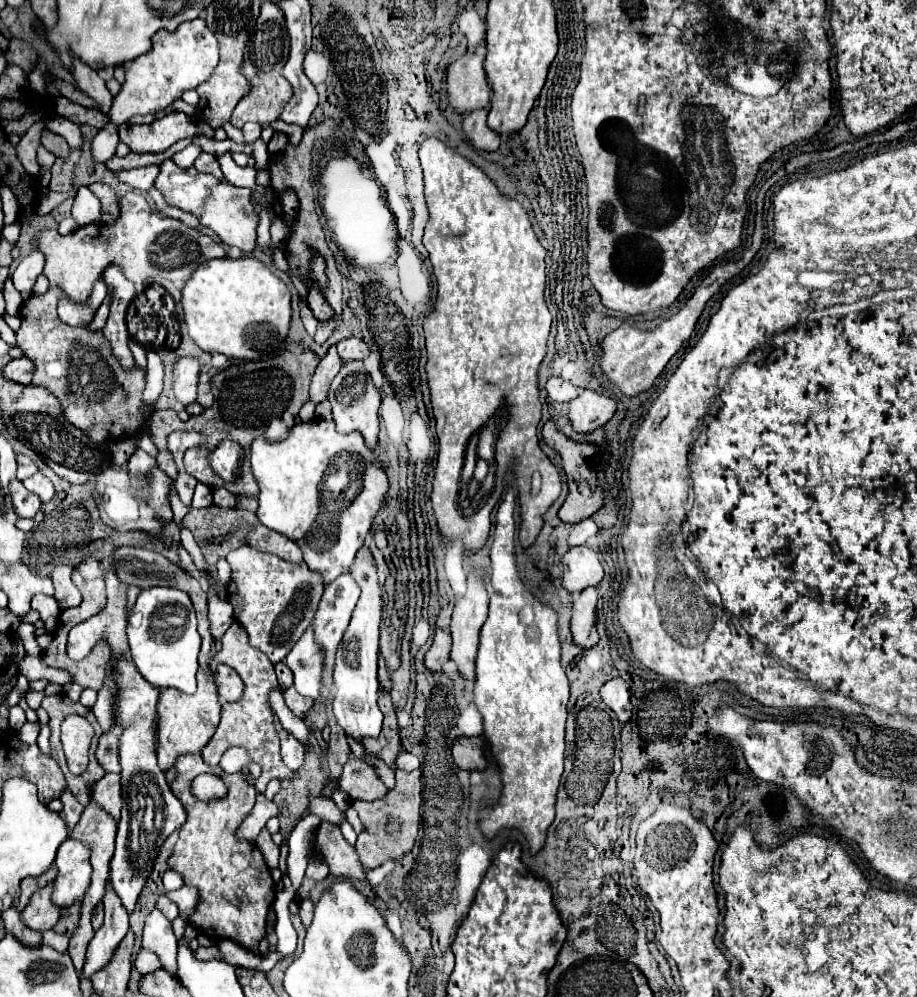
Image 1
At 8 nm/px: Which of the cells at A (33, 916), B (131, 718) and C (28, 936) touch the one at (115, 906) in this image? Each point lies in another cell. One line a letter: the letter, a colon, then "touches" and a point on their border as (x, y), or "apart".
A: apart
B: touches (120, 899)
C: apart

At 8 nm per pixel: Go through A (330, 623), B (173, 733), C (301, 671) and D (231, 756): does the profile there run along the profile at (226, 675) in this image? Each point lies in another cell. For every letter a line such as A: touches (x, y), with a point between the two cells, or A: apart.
A: apart
B: touches (216, 690)
C: apart
D: apart

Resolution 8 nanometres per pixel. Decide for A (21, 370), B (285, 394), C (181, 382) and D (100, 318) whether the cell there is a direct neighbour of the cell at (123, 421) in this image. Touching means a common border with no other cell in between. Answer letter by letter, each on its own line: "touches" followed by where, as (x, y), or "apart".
A: touches (34, 366)
B: touches (150, 420)
C: apart
D: touches (94, 329)

